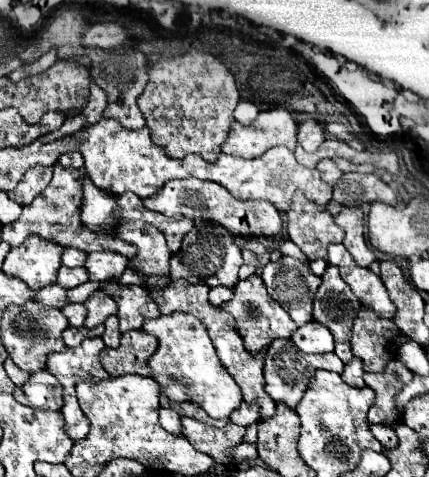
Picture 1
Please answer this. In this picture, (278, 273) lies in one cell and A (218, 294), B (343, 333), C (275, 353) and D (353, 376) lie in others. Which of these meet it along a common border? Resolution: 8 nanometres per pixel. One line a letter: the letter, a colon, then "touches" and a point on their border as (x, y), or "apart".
A: apart
B: touches (313, 297)
C: apart
D: apart

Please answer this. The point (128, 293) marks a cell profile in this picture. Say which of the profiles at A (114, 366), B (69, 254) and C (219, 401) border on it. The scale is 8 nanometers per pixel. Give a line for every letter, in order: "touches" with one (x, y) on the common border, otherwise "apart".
A: touches (131, 329)
B: apart
C: touches (149, 318)

